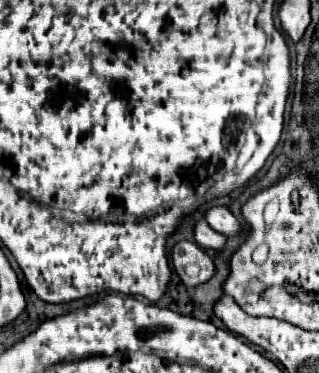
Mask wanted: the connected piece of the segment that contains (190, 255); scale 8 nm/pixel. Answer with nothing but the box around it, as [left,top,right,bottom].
[171,241,213,287]

